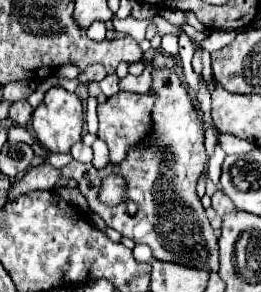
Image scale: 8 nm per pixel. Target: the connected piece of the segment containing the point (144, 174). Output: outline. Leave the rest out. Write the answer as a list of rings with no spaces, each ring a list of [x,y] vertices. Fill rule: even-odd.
[[[156,70],[152,74],[150,94],[156,98],[152,108],[150,136],[130,146],[122,162],[108,162],[100,170],[92,164],[80,164],[72,160],[60,170],[61,178],[55,186],[66,187],[70,179],[76,180],[78,190],[88,200],[92,212],[96,212],[110,228],[118,230],[122,236],[134,240],[136,244],[148,244],[156,260],[218,272],[218,238],[214,236],[204,206],[196,194],[196,180],[206,168],[202,120],[198,118],[192,96],[174,70]],[[110,172],[118,172],[128,180],[128,198],[136,202],[136,214],[128,214],[122,204],[110,208],[98,200],[100,182]],[[156,226],[162,226],[162,230],[156,230]]]

